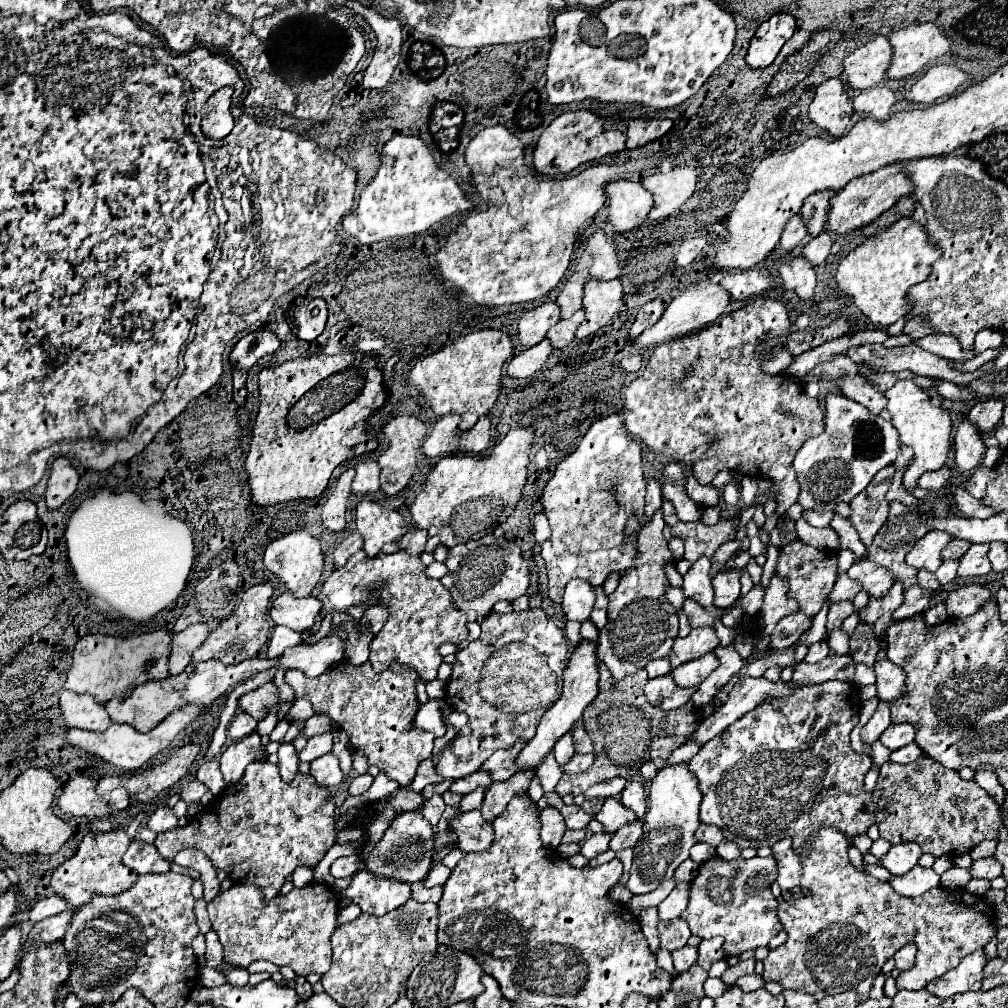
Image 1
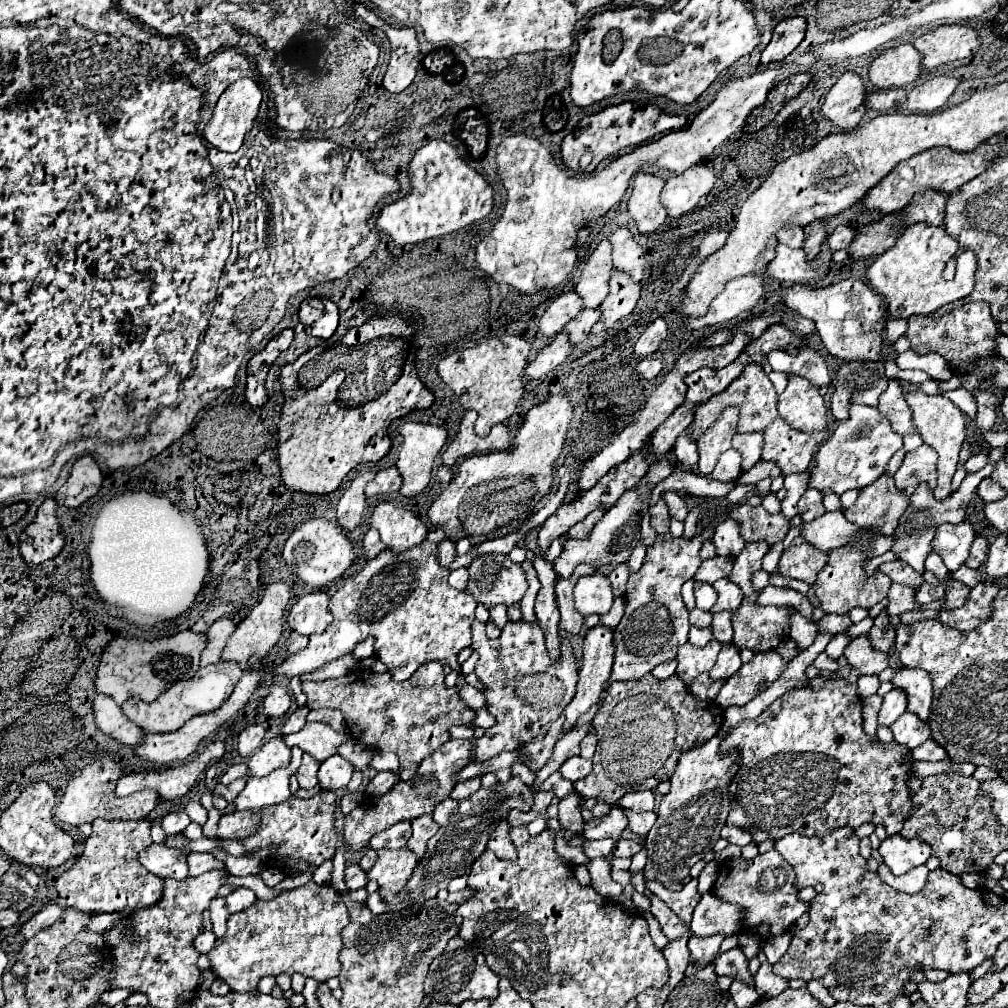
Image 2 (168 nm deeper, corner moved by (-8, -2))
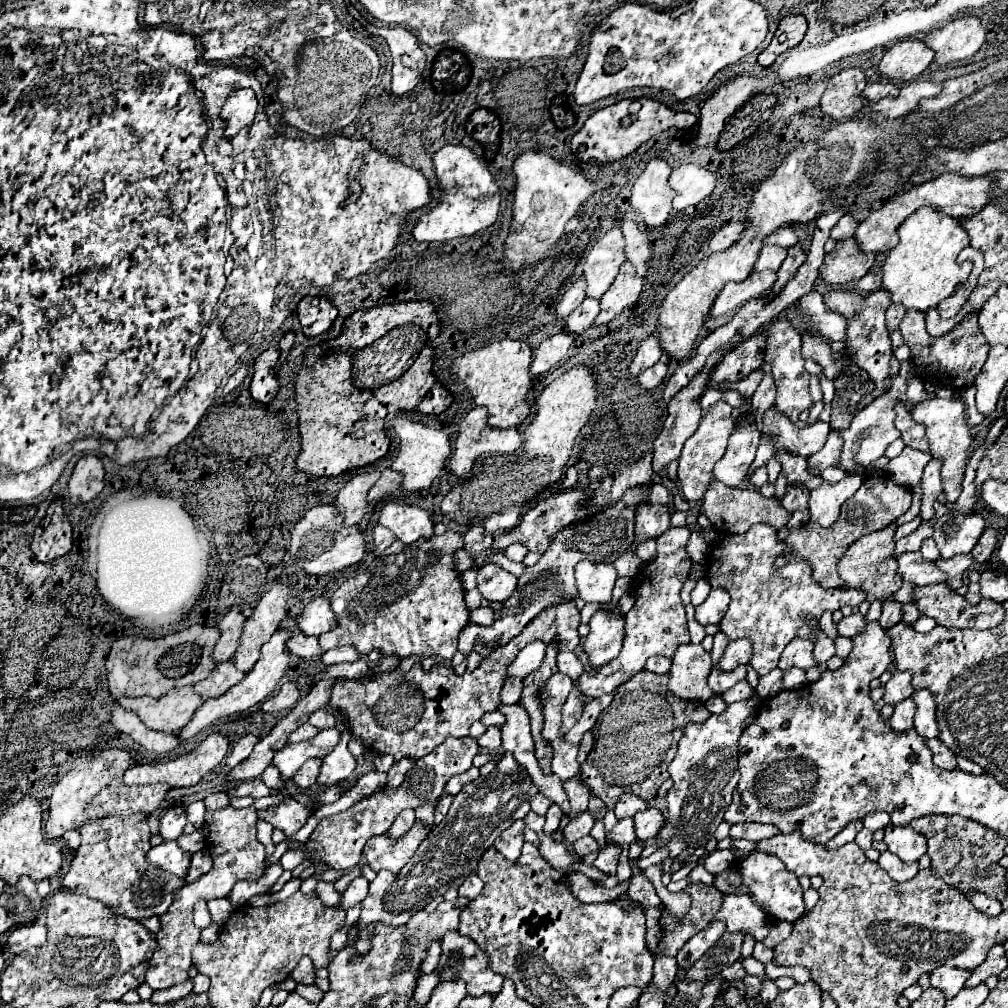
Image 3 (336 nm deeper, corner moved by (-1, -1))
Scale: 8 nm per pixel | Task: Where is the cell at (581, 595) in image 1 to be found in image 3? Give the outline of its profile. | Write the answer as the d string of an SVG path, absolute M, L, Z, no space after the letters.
M580 561L576 565L576 585L578 597L584 603L608 605L612 601L612 587L616 581L614 565Z

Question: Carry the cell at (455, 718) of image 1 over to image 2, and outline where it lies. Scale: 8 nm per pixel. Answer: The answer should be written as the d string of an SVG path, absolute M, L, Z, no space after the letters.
M481 708L481 710L477 710L477 718L475 718L475 722L473 722L473 726L481 726L481 728L491 728L495 724L495 716L491 716L485 708Z

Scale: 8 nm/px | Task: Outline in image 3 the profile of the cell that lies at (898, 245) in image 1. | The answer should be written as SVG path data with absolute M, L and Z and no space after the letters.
M932 207L918 209L898 227L898 245L886 253L882 265L882 289L886 289L894 303L906 309L928 311L938 305L940 299L954 293L954 287L964 283L956 277L956 257L970 245L968 233L960 227L960 219L938 213Z

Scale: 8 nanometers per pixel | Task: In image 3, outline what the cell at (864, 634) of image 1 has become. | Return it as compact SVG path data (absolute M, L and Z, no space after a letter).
M884 601L884 603L882 603L882 615L880 615L878 623L882 625L884 631L890 629L892 625L900 623L900 617L902 617L902 613L900 613L900 603L896 603L896 601Z

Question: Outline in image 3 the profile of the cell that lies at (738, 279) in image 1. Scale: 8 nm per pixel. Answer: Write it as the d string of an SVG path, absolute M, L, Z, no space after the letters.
M828 291L824 293L824 305L826 309L840 313L846 321L846 339L844 339L844 349L846 355L864 371L868 371L868 375L872 377L872 381L876 381L878 387L888 387L882 385L882 379L888 377L890 373L890 357L892 357L892 345L888 343L888 331L886 331L886 323L884 323L884 313L890 307L890 297L888 293L880 291L872 291L866 295L854 293L854 291Z

